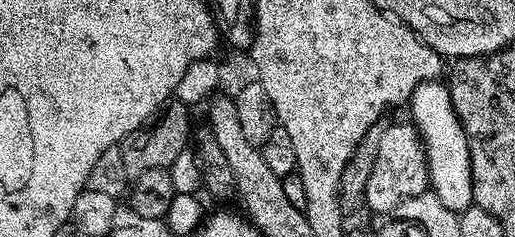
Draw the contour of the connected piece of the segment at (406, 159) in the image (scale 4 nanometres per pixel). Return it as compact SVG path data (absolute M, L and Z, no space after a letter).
M406 121L407 123L395 123L392 127L389 125L383 127L383 136L379 142L379 148L377 149L377 161L373 161L373 173L369 173L369 185L366 186L365 191L365 203L366 206L371 206L377 214L383 215L386 211L395 211L398 212L400 208L404 206L404 203L407 199L410 199L414 195L419 195L423 192L426 192L429 187L429 169L427 168L427 150L423 147L423 139L419 135L419 130L415 128L414 122Z

